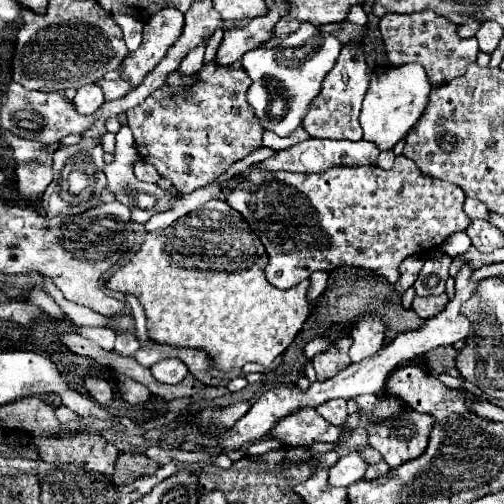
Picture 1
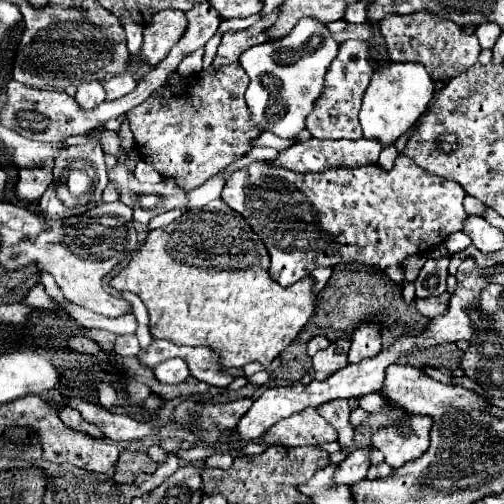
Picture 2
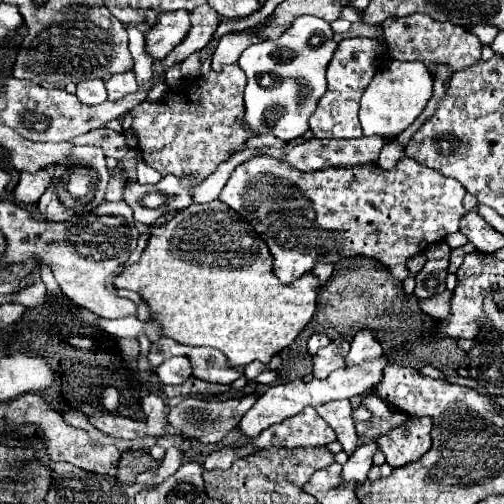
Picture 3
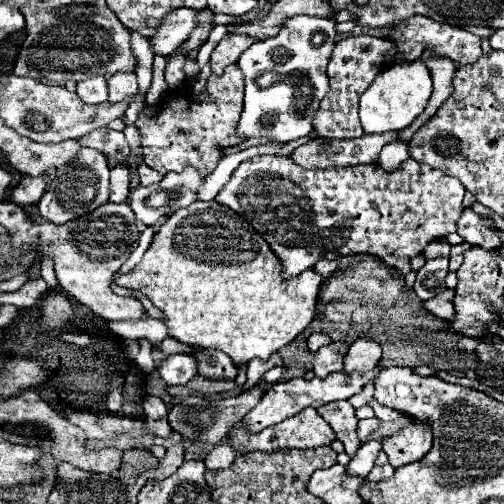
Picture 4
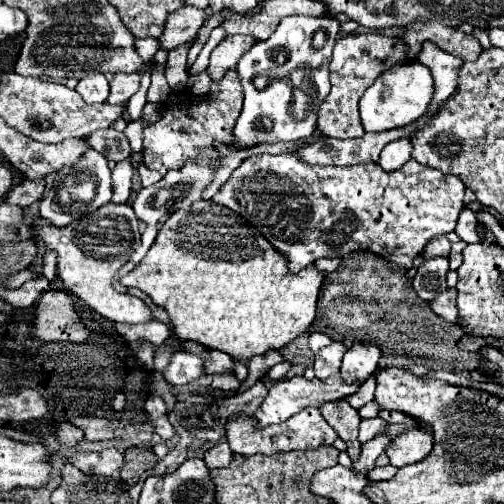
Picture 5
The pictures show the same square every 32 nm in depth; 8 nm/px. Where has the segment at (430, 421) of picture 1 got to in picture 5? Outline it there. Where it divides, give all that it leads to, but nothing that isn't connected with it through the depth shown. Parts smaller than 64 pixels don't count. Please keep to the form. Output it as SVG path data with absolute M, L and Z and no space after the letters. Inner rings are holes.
M410 428L398 434L386 448L390 464L396 468L420 462L432 450L432 432L426 428Z

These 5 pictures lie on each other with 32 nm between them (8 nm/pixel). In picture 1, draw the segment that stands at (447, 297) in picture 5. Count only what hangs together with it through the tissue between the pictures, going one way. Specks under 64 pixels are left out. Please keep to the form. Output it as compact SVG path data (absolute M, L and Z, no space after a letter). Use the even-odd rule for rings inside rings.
M416 296L412 300L412 308L414 312L420 316L420 318L430 318L430 316L436 316L438 314L438 308L444 306L444 300L438 300L438 296L426 296L426 298L420 298Z

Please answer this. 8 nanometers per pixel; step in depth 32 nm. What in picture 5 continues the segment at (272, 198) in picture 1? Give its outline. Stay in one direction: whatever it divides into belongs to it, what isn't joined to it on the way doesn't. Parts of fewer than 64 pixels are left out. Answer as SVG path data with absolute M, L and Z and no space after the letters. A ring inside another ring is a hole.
M288 152L278 156L260 154L244 160L212 200L234 210L264 234L264 238L286 256L288 270L292 272L300 272L318 258L338 258L356 250L370 250L384 260L410 270L412 260L422 254L428 240L456 228L456 220L464 208L464 190L460 178L428 168L414 158L400 170L386 172L378 164L308 166L298 160L296 152Z

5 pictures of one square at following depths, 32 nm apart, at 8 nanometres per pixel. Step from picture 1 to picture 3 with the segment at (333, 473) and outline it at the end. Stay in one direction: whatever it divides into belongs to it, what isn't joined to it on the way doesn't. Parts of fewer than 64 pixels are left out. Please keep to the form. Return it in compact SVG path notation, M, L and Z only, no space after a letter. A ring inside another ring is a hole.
M374 442L356 448L356 452L348 458L348 462L342 464L340 480L346 480L346 482L352 482L352 480L364 482L370 466L372 466L372 456L374 456L376 450L378 450L378 446Z

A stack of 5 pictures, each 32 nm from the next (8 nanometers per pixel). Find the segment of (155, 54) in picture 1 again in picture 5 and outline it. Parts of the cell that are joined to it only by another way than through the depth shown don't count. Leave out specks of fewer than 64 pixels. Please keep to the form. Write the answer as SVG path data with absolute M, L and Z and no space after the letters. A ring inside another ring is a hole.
M178 8L176 12L172 12L172 16L168 16L168 20L164 22L164 32L158 38L158 48L160 50L174 50L180 44L186 44L190 38L196 36L198 28L204 24L206 12L200 8Z

